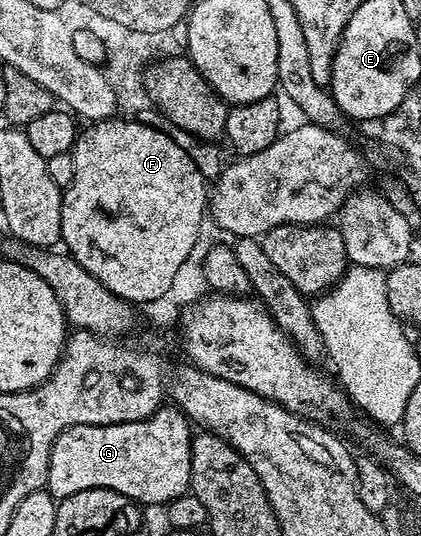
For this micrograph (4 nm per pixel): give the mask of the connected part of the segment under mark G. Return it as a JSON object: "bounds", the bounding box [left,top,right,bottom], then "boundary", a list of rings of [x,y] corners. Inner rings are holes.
{"bounds":[46,409,194,508],"boundary":[[[171,409],[155,410],[151,416],[143,418],[141,422],[110,424],[109,426],[72,426],[69,430],[63,430],[52,441],[52,451],[48,457],[46,487],[48,493],[59,500],[66,496],[74,496],[74,492],[102,488],[131,498],[133,502],[144,508],[147,506],[160,508],[172,498],[182,496],[189,489],[194,430],[179,409]]]}

